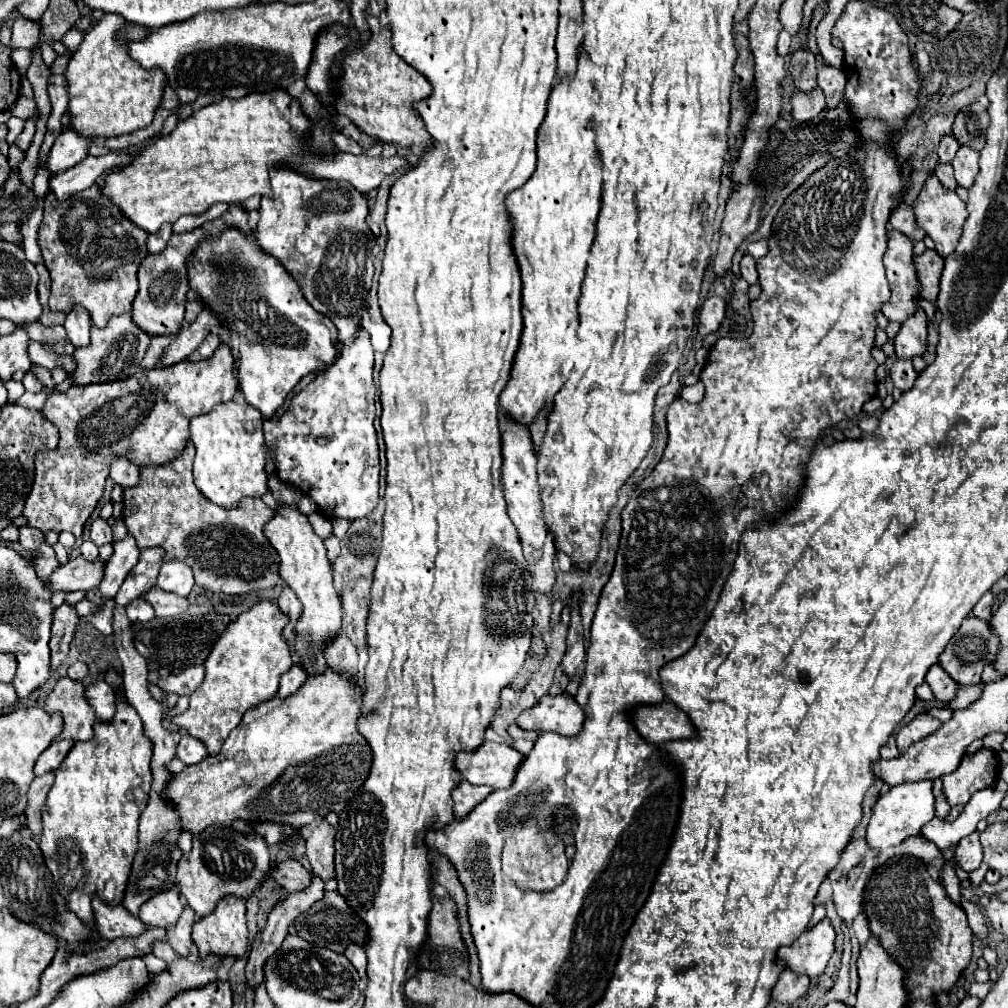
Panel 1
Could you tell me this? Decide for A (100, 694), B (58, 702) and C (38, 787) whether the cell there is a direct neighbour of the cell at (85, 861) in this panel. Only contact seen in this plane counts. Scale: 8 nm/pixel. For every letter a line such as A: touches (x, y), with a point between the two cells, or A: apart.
A: touches (115, 711)
B: touches (91, 737)
C: touches (44, 805)

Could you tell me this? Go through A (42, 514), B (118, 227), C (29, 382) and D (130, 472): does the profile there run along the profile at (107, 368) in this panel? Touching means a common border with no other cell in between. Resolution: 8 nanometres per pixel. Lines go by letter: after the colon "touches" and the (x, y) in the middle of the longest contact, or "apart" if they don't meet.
A: touches (109, 381)
B: touches (109, 317)
C: apart
D: apart

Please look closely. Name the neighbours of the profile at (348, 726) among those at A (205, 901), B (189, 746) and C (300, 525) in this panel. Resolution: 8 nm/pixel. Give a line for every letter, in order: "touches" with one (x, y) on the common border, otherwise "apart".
A: touches (212, 824)
B: touches (199, 762)
C: touches (318, 675)

